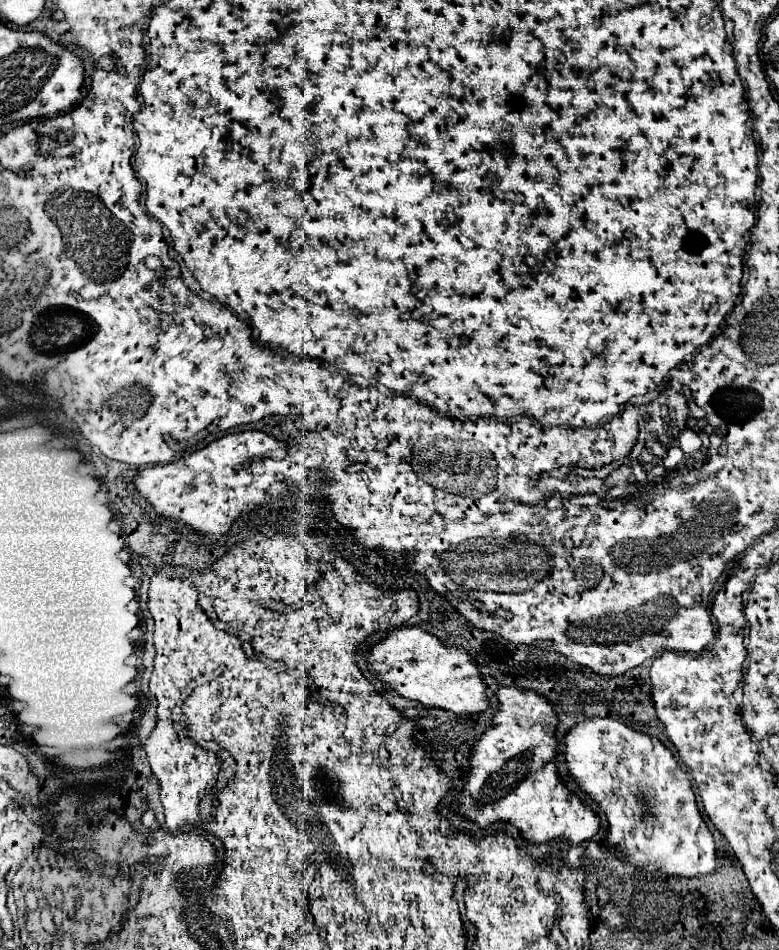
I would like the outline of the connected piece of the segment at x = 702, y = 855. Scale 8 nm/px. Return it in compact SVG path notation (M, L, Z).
M591 718L581 724L575 724L565 734L563 756L567 762L569 776L573 782L603 810L607 816L609 832L605 838L607 848L615 848L625 862L645 872L663 872L669 876L693 878L709 874L715 868L715 844L713 836L703 822L691 782L673 754L663 746L661 740L635 732L623 722L611 718Z

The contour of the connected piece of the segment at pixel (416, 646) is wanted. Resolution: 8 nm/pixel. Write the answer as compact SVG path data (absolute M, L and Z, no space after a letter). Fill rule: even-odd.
M391 628L391 632L369 650L371 672L387 690L413 700L425 708L439 708L457 716L477 714L489 706L485 684L473 658L461 648L445 648L443 642L421 628Z

